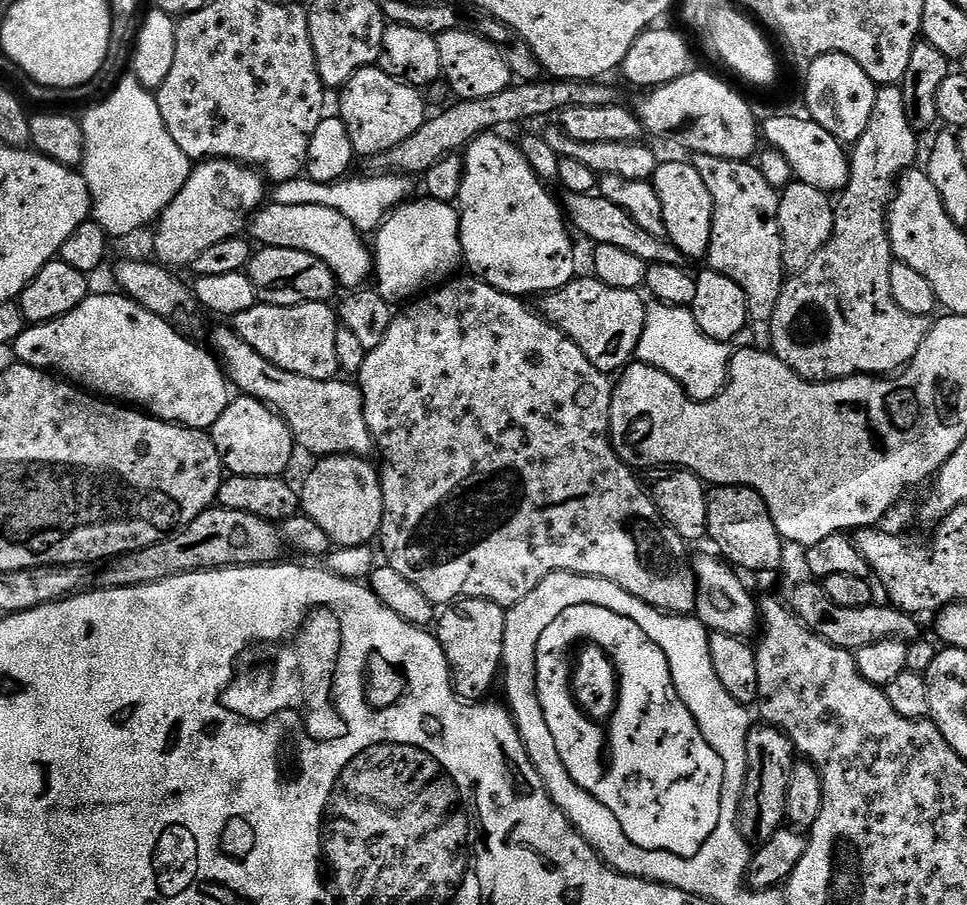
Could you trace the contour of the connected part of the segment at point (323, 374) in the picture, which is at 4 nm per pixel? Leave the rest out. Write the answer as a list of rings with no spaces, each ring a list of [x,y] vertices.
[[[258,302],[250,310],[242,310],[242,314],[231,317],[230,324],[262,358],[274,362],[274,366],[290,370],[290,374],[302,374],[302,378],[331,380],[340,372],[340,363],[338,350],[334,350],[338,316],[328,307],[327,303],[318,302],[298,306],[270,306]]]

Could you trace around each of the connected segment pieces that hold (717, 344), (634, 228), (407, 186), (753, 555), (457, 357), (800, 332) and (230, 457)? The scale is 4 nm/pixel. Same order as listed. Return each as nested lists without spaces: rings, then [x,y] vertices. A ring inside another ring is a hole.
[[[657,303],[655,307],[657,316],[655,308],[646,314],[646,326],[636,347],[635,359],[670,374],[674,382],[683,386],[690,399],[701,402],[713,400],[728,383],[728,367],[732,365],[732,357],[738,351],[737,345],[708,338],[687,308],[675,308],[662,303]]]
[[[570,194],[565,200],[562,200],[562,206],[571,224],[576,229],[592,240],[591,243],[610,244],[619,246],[630,251],[630,254],[637,255],[642,258],[645,264],[662,264],[662,265],[685,265],[685,256],[676,249],[676,247],[667,239],[654,238],[652,234],[647,234],[646,230],[638,226],[632,218],[630,218],[624,208],[620,208],[610,202],[604,196],[599,194]]]
[[[307,178],[282,180],[275,185],[274,202],[278,206],[326,206],[330,210],[338,210],[338,214],[346,217],[362,234],[372,234],[413,195],[413,181],[408,178],[352,179],[338,180],[335,184],[319,184]]]
[[[735,484],[713,487],[708,493],[706,522],[707,539],[716,543],[715,551],[729,565],[745,573],[779,570],[784,560],[786,541],[778,534],[778,526],[774,526],[774,518],[766,502],[752,488],[741,488]]]
[[[453,279],[447,286],[421,295],[408,306],[413,308],[403,309],[405,312],[401,316],[400,313],[393,315],[382,346],[368,353],[358,377],[358,387],[364,398],[366,426],[375,447],[384,451],[385,468],[380,472],[384,513],[378,544],[384,547],[387,567],[398,570],[406,582],[414,585],[431,604],[437,606],[482,598],[507,610],[522,602],[522,598],[529,596],[547,576],[556,572],[572,572],[576,576],[593,576],[614,582],[622,586],[626,594],[670,616],[695,613],[696,569],[693,557],[688,557],[689,545],[662,518],[645,485],[643,488],[636,481],[637,473],[620,459],[612,445],[610,406],[613,381],[592,365],[590,358],[582,354],[580,347],[563,330],[544,319],[539,311],[531,312],[521,297],[500,292],[483,280],[460,279]]]
[[[900,84],[877,87],[870,122],[866,122],[862,138],[858,138],[850,148],[850,178],[834,204],[836,217],[830,242],[818,250],[814,262],[810,262],[806,270],[785,279],[770,321],[771,351],[804,380],[845,380],[848,376],[884,378],[907,368],[922,342],[926,342],[933,321],[926,316],[906,314],[890,294],[890,270],[894,257],[888,237],[888,210],[900,177],[917,163],[916,140],[918,134],[910,126],[910,118],[906,118],[903,87]]]
[[[240,394],[229,399],[226,410],[218,418],[218,422],[214,422],[210,435],[220,461],[234,476],[283,477],[292,460],[294,441],[288,423],[253,396]]]

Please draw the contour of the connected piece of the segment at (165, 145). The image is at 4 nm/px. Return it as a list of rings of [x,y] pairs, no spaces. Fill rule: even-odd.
[[[123,77],[82,116],[84,163],[82,175],[92,196],[91,219],[109,237],[132,236],[139,228],[155,225],[182,188],[194,164],[189,160],[162,122],[155,95],[142,87],[136,77]]]

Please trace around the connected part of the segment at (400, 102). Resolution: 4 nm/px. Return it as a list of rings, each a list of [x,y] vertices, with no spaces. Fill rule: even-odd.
[[[378,66],[358,70],[358,74],[354,74],[354,78],[344,85],[339,96],[338,115],[344,121],[350,142],[360,158],[377,156],[406,142],[406,138],[421,128],[426,119],[424,100],[420,97],[423,95],[412,85],[396,80]]]

